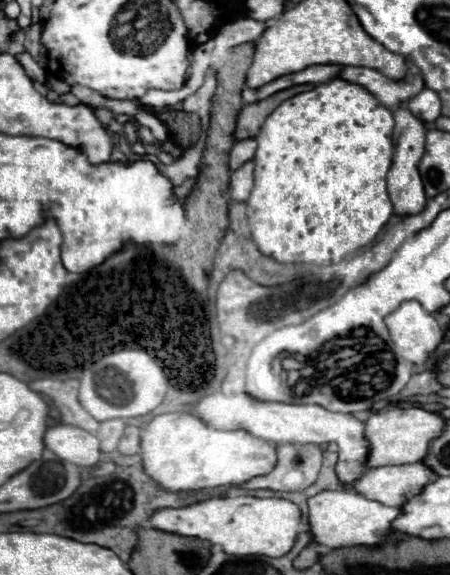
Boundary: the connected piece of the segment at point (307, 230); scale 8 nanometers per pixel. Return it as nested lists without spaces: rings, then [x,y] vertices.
[[[333,78],[325,84],[315,86],[309,92],[301,92],[289,100],[285,100],[283,104],[279,104],[265,120],[265,124],[261,126],[259,134],[257,134],[257,152],[255,152],[255,186],[251,190],[251,196],[247,200],[247,220],[251,226],[251,234],[259,246],[259,250],[265,256],[275,258],[277,262],[309,262],[309,264],[339,264],[345,256],[349,256],[351,252],[367,246],[377,234],[379,230],[387,224],[387,220],[393,214],[393,204],[391,198],[387,194],[387,172],[393,164],[393,112],[389,108],[385,108],[383,104],[379,104],[379,100],[375,96],[371,96],[371,92],[367,92],[363,86],[359,84],[351,84],[343,78]]]

